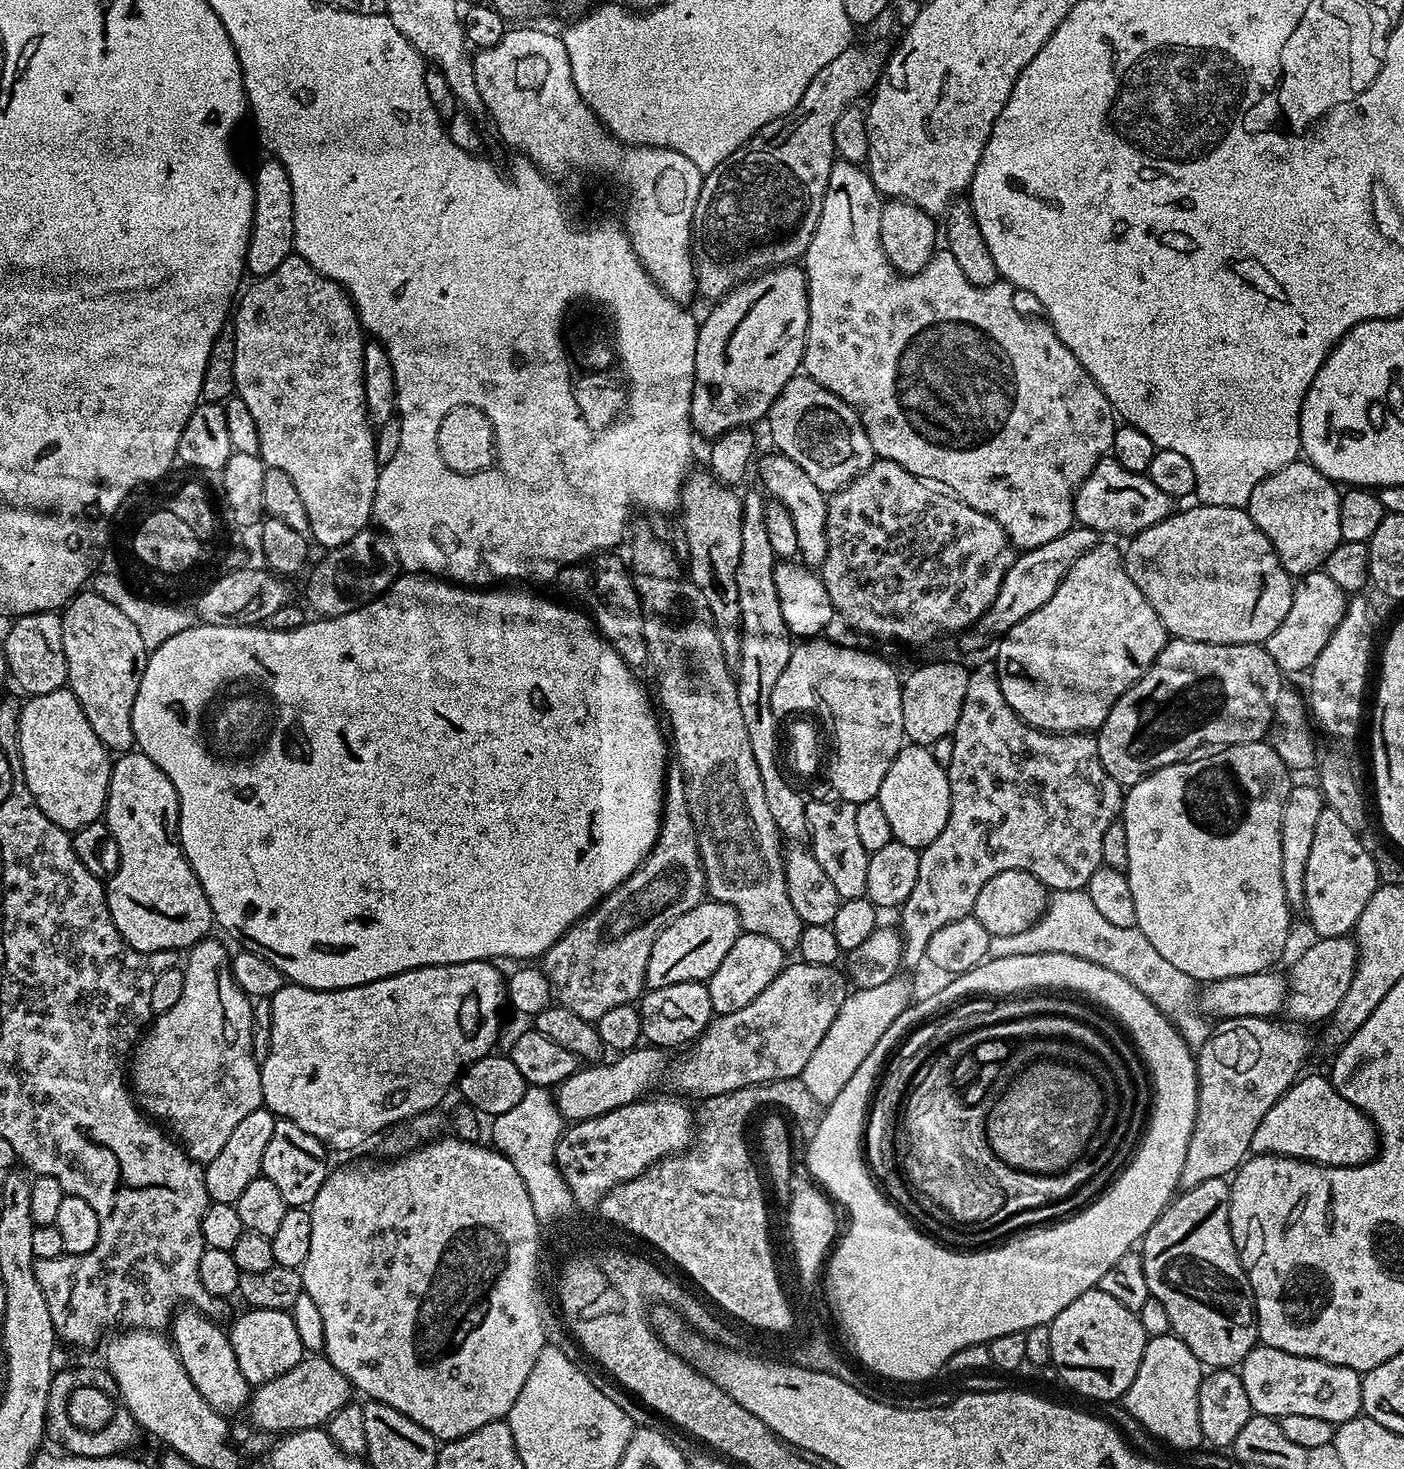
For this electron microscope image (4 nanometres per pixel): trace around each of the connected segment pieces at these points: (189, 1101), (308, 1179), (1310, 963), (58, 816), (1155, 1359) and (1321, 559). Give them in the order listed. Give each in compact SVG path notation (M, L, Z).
M205 938L199 940L196 945L187 949L186 956L188 956L188 961L183 961L182 964L186 983L182 985L182 994L178 997L178 1002L171 1010L159 1013L151 1021L150 1027L143 1033L138 1047L130 1056L130 1088L134 1093L134 1099L137 1105L153 1121L162 1122L163 1127L182 1145L188 1157L195 1160L201 1166L210 1163L222 1151L222 1146L226 1146L226 1142L230 1139L230 1134L238 1126L238 1122L242 1122L242 1118L246 1118L254 1110L261 1108L264 1103L264 1099L262 1098L262 1078L260 1077L261 1061L256 1060L252 1053L253 1001L242 991L238 986L238 982L232 976L230 952L227 952L218 941L212 939Z
M277 1119L274 1126L274 1134L270 1134L270 1143L266 1146L266 1151L262 1154L262 1166L260 1171L274 1186L282 1193L282 1202L286 1202L289 1208L308 1208L314 1202L314 1194L322 1190L322 1182L326 1182L330 1171L328 1164L329 1149L325 1148L314 1134L306 1134L306 1130L298 1130L294 1122Z
M1351 935L1321 936L1313 941L1293 962L1292 973L1287 973L1286 976L1283 1011L1288 1012L1289 1021L1299 1022L1301 1025L1314 1024L1318 1020L1327 1021L1334 1014L1334 1010L1338 1010L1338 1002L1342 1002L1346 990L1350 990L1350 982L1354 982L1358 958L1356 942Z
M63 687L23 701L20 753L22 783L30 790L34 802L38 802L38 810L54 826L71 834L103 817L113 761L90 722L86 722L86 714L82 714L82 706L78 706L78 698L71 690Z
M1174 1335L1153 1336L1148 1341L1146 1350L1142 1350L1142 1366L1138 1366L1138 1374L1134 1374L1134 1382L1124 1392L1122 1405L1149 1432L1160 1440L1165 1440L1172 1448L1196 1448L1204 1444L1202 1426L1198 1422L1198 1392L1202 1379L1202 1365L1194 1354L1190 1354L1190 1346Z
M1297 458L1274 474L1262 478L1246 506L1252 521L1270 538L1282 566L1294 578L1323 569L1326 558L1340 544L1338 510L1341 493L1307 459Z

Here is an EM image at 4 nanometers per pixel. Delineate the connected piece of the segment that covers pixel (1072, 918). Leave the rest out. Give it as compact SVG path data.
M1086 890L1052 892L1038 922L1026 930L1018 930L1018 934L998 934L990 938L989 957L1011 958L1016 954L1074 954L1098 962L1098 966L1106 966L1106 970L1114 970L1114 974L1122 974L1126 982L1138 986L1193 1049L1199 1050L1208 1041L1210 1020L1198 1007L1197 981L1182 974L1182 970L1177 970L1167 958L1162 958L1139 928L1114 926L1096 909L1094 902L1090 902Z

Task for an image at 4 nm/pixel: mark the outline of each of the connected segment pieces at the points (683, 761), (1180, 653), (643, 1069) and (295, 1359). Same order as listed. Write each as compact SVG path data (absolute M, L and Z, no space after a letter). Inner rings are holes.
M640 532L636 537L632 540L632 560L630 556L630 571L636 582L636 592L640 595L640 605L642 606L642 614L644 615L644 637L646 638L646 642L648 643L648 658L651 664L651 667L656 667L658 671L660 671L660 704L659 707L662 709L664 707L664 712L668 715L668 720L672 723L672 732L670 728L670 740L674 745L674 756L680 759L680 768L685 772L688 777L684 780L684 796L688 801L686 801L686 807L688 809L688 813L690 814L690 818L694 822L694 826L696 827L696 841L698 842L698 846L700 847L700 861L702 862L702 866L704 867L704 883L706 885L706 892L709 897L713 900L717 900L718 902L722 902L723 904L729 904L730 906L734 906L734 910L740 916L740 927L745 932L753 932L754 934L766 934L766 938L774 938L774 942L778 942L778 946L782 946L785 950L796 950L800 947L800 939L802 938L802 930L804 929L804 923L800 920L798 913L794 910L794 905L790 902L790 893L787 889L786 882L786 870L784 869L784 853L782 851L782 837L780 832L776 828L776 823L774 822L774 817L770 814L770 806L766 802L766 790L762 790L762 774L758 770L758 762L754 762L754 750L750 750L750 737L746 735L746 722L742 719L742 706L738 706L738 690L736 689L736 677L734 675L733 669L730 667L728 660L722 654L722 642L718 642L718 634L716 633L716 628L712 625L712 615L710 614L710 610L706 606L706 598L702 598L702 594L696 588L696 585L692 583L691 579L683 578L684 580L680 580L680 572L682 576L682 560L675 556L674 553L671 552L670 549L667 548L666 545L663 544L660 540L655 540L654 537L651 536L648 532Z
M1169 639L1148 673L1114 702L1106 722L1095 733L1098 758L1102 758L1102 766L1110 778L1122 786L1131 786L1160 768L1189 759L1207 749L1204 748L1207 744L1227 746L1264 740L1272 727L1282 687L1280 679L1280 667L1263 644L1211 644Z
M637 1046L631 1052L626 1052L617 1055L616 1060L612 1060L609 1064L605 1062L596 1062L591 1066L581 1067L580 1071L576 1072L570 1078L566 1078L555 1089L554 1095L558 1110L564 1116L565 1121L575 1122L577 1120L589 1120L595 1116L606 1114L610 1110L618 1110L622 1106L634 1103L635 1100L647 1097L648 1090L661 1079L665 1079L666 1073L670 1067L670 1060L665 1049L655 1046Z
M248 1308L233 1322L232 1328L227 1329L227 1334L230 1346L234 1346L234 1358L238 1358L238 1367L253 1386L270 1382L286 1374L286 1370L294 1370L306 1355L291 1311Z

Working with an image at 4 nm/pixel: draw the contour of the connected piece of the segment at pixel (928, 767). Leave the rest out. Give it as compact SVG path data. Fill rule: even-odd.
M913 743L901 748L896 755L896 761L890 766L890 770L886 770L886 778L882 778L882 790L878 797L882 811L886 814L886 819L890 821L892 839L917 850L930 846L930 842L934 842L934 838L938 838L938 834L942 834L942 830L946 826L946 818L950 818L948 773L945 765L941 761L939 764L932 752L935 751L931 747Z

